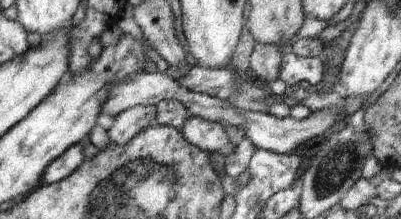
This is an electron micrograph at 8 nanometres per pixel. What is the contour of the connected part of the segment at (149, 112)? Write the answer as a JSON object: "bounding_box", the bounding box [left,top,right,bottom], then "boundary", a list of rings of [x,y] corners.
{"bounding_box":[107,105,157,145],"boundary":[[[139,105],[119,113],[107,131],[110,142],[118,145],[130,143],[141,131],[156,127],[157,106]]]}

